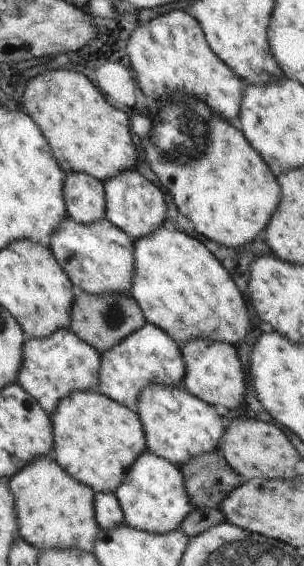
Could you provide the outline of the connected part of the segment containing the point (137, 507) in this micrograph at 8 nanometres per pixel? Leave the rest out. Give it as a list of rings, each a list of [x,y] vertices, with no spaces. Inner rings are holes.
[[[148,449],[136,456],[134,464],[126,472],[122,484],[116,488],[114,494],[124,514],[125,524],[150,533],[166,533],[179,529],[188,512],[195,508],[190,503],[179,468]]]

